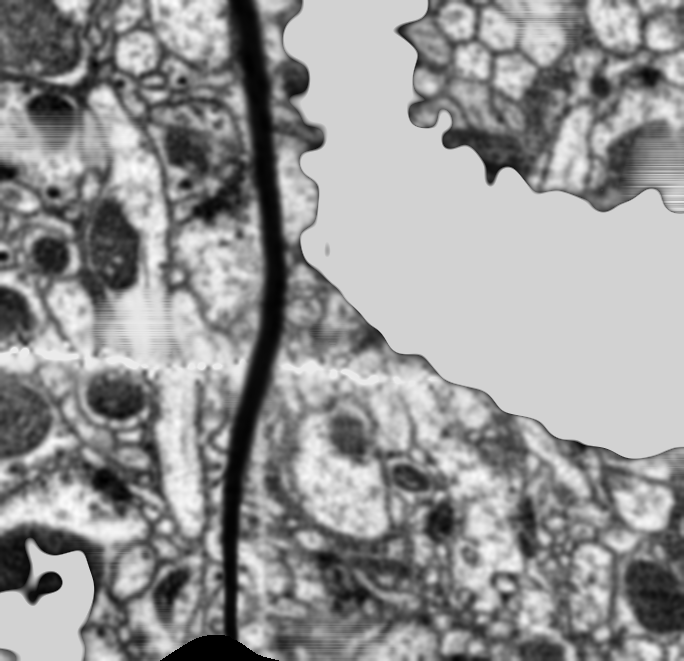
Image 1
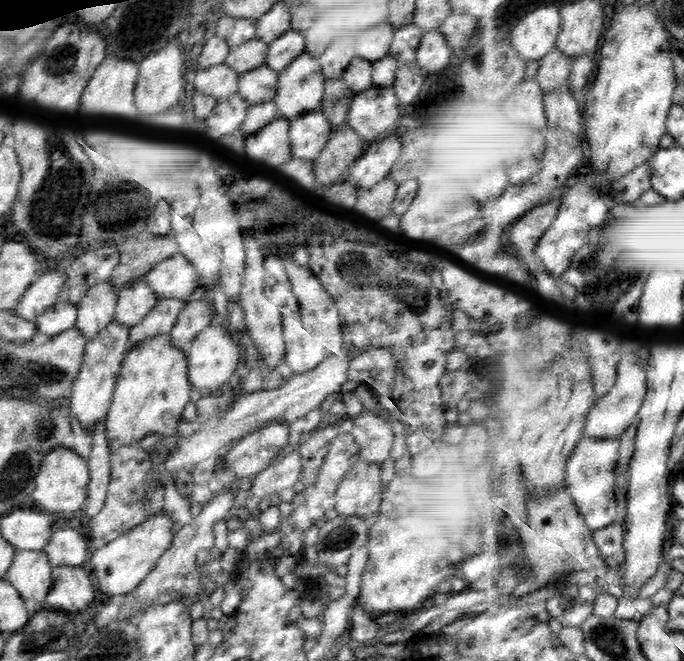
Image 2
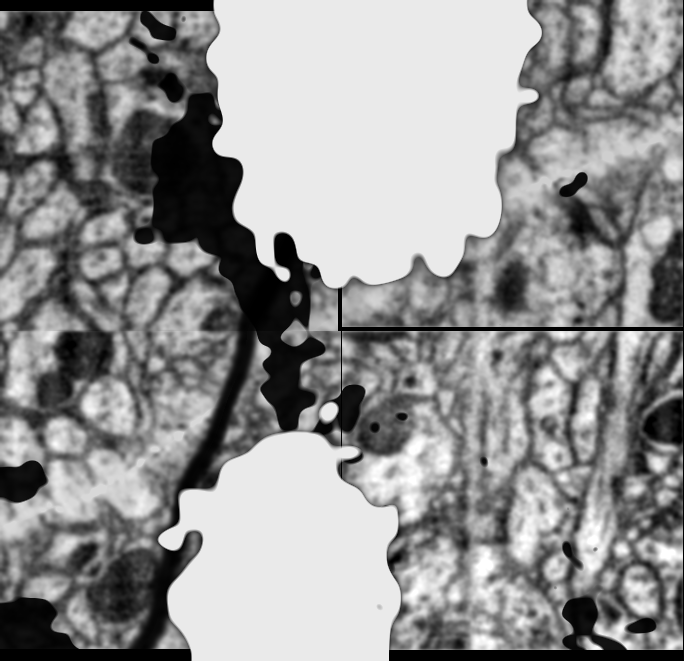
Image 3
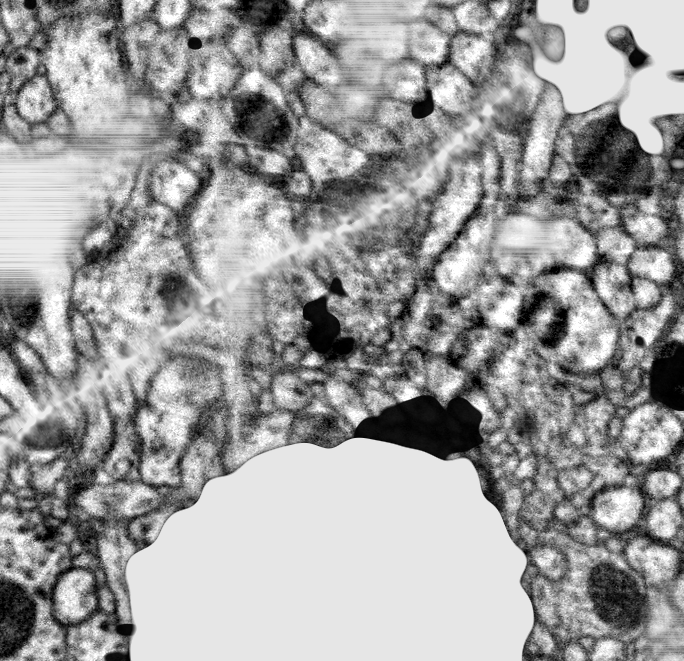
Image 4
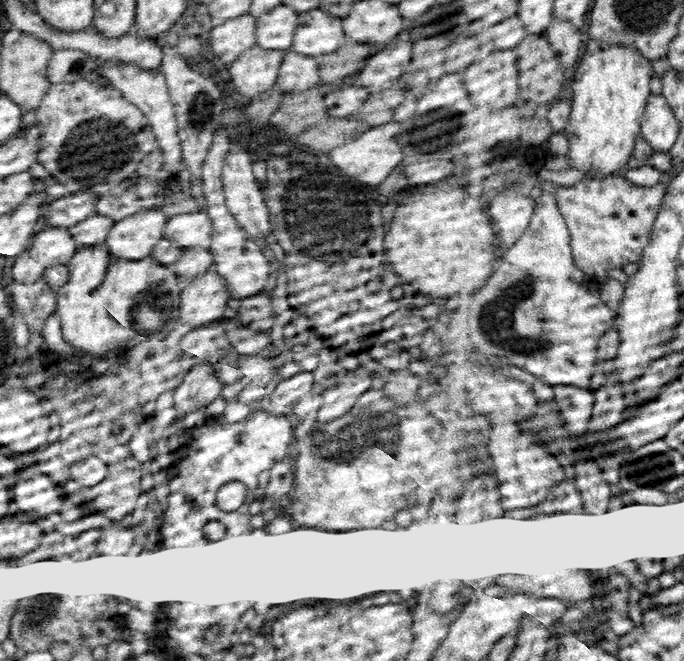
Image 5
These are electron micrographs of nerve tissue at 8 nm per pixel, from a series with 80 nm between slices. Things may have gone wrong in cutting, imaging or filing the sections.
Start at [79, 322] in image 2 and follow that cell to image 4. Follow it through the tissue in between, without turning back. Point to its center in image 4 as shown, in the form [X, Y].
[615, 244]

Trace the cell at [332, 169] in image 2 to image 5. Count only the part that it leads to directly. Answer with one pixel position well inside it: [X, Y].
[338, 65]

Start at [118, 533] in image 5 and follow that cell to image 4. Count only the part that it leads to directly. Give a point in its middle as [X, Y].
[552, 564]

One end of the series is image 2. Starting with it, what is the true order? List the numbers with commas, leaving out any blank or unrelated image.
2, 1, 3, 4, 5

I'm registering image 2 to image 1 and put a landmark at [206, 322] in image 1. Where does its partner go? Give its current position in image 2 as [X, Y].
[612, 385]

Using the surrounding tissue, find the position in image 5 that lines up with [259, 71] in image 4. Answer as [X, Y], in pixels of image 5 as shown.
[440, 86]

